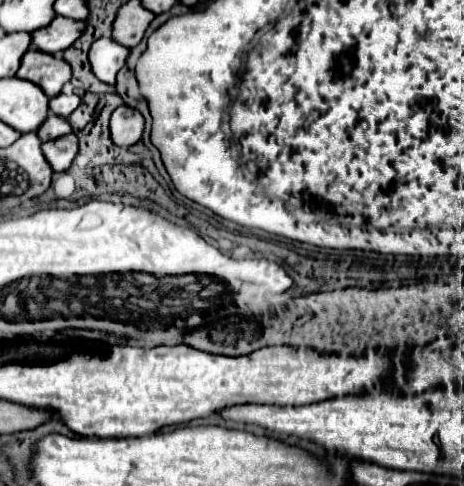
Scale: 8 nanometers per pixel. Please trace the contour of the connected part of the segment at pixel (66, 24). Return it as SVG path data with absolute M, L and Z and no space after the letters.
M55 17L47 27L33 33L33 45L45 53L57 53L71 47L83 33L85 21Z

